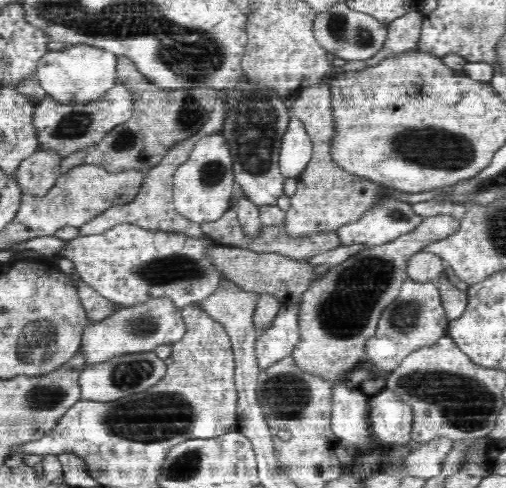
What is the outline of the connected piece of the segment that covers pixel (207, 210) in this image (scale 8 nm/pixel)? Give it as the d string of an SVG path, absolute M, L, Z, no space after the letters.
M216 135L200 139L190 157L176 170L173 177L173 205L180 216L198 224L216 222L231 209L235 173L232 156L225 137Z

